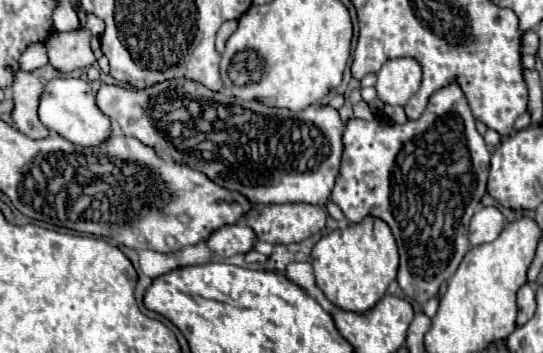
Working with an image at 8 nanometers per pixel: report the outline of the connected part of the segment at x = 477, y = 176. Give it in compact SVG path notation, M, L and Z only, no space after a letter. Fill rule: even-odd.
M449 85L429 99L425 113L417 121L397 125L383 119L351 119L345 127L343 145L345 149L341 159L341 171L335 181L331 201L341 207L341 211L351 223L361 223L367 215L373 215L377 219L383 219L391 227L401 255L397 283L411 299L423 305L439 291L441 283L455 273L461 259L469 251L467 229L473 213L481 205L481 197L485 195L489 171L483 169L479 153L487 153L487 147L483 143L483 137L475 129L475 119L469 111L467 99L457 85ZM461 127L469 131L465 139L459 137Z

